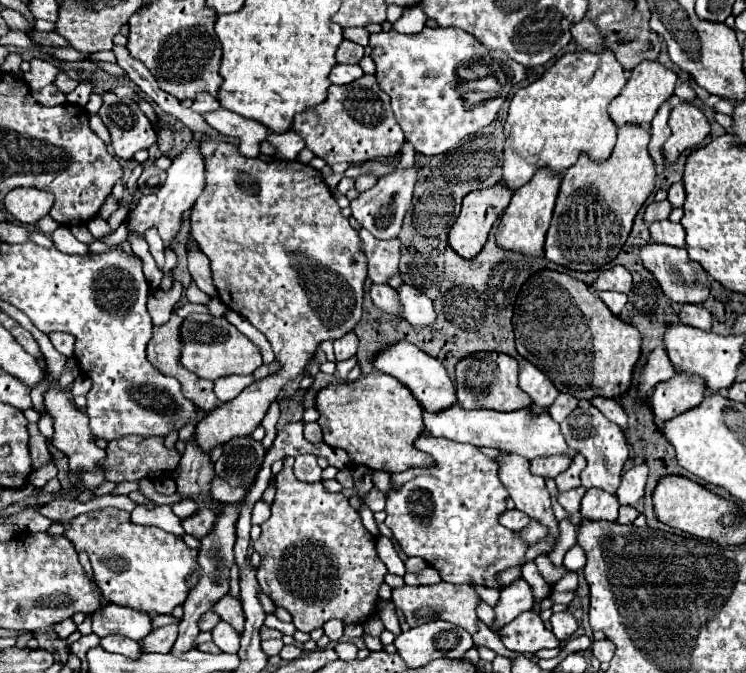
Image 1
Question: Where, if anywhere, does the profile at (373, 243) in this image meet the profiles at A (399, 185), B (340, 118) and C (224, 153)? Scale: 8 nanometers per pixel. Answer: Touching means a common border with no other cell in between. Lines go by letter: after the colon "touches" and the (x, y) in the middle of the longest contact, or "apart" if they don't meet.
A: touches (377, 237)
B: apart
C: touches (362, 253)

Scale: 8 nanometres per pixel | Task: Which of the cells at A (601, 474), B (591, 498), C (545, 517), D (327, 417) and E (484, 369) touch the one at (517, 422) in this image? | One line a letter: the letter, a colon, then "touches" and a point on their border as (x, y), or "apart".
A: touches (565, 440)
B: apart
C: touches (518, 454)
D: touches (423, 421)
E: touches (489, 409)

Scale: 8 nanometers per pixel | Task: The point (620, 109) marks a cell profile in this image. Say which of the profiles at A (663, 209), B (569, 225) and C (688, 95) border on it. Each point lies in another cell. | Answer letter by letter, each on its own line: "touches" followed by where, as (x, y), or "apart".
A: apart
B: touches (634, 123)
C: touches (674, 89)

